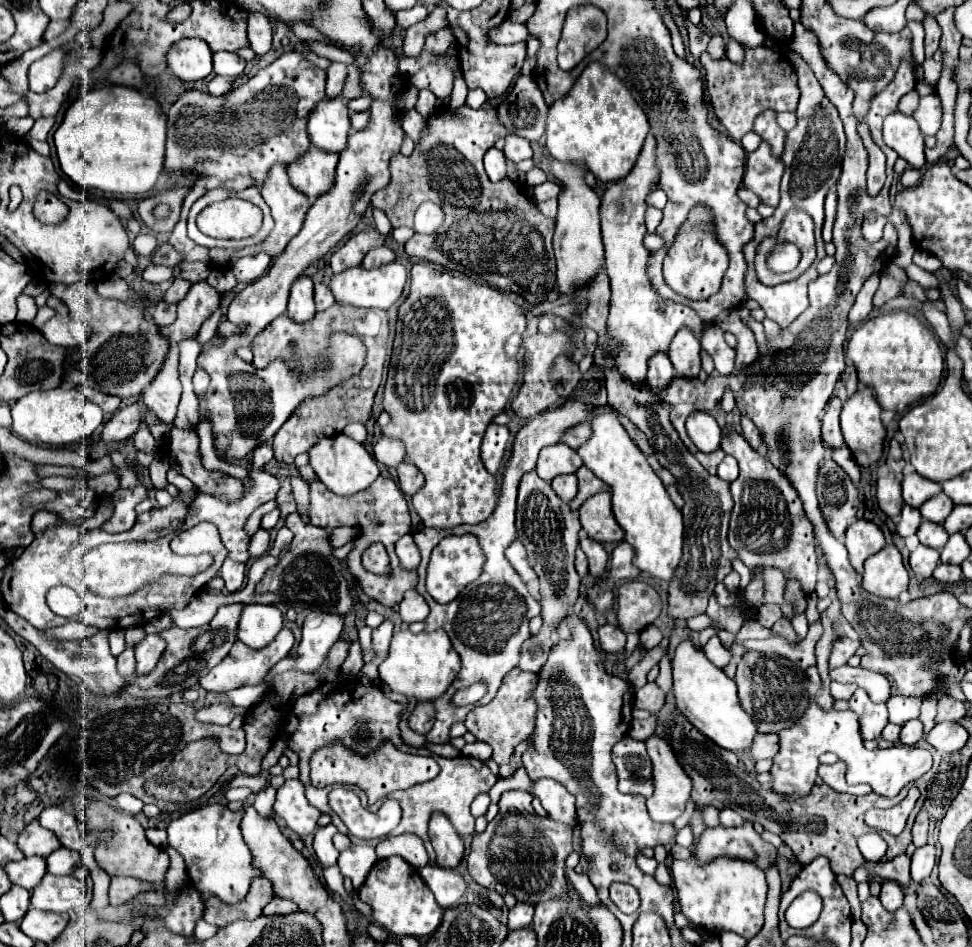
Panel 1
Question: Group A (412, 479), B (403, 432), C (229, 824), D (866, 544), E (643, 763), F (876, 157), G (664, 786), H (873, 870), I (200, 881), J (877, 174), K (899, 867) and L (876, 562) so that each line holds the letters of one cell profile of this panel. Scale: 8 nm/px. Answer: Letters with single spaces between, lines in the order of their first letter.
A
B
C I
D
E
F J
G
H K
L

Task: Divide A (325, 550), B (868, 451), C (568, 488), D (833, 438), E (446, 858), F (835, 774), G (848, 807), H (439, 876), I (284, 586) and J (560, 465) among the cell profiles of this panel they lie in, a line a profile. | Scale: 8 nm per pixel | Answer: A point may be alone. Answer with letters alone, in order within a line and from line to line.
A I
B
C
D
E
F
G
H
J

